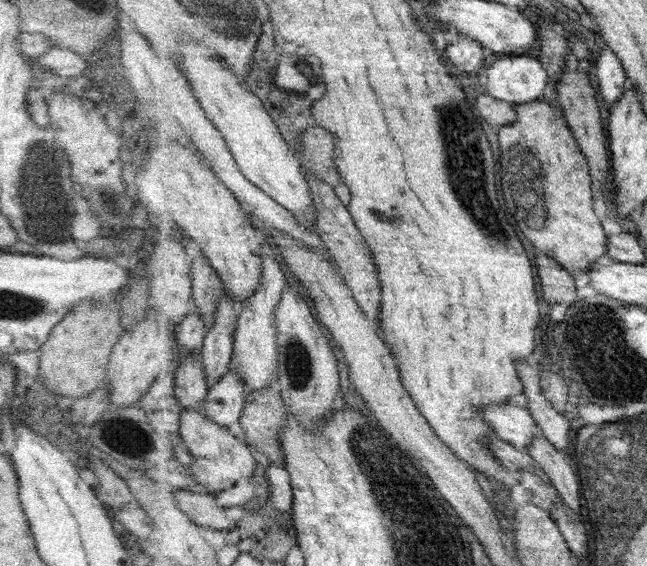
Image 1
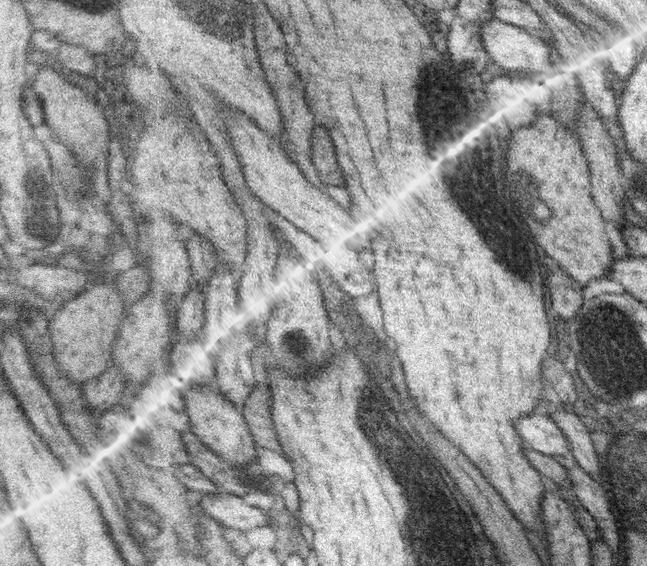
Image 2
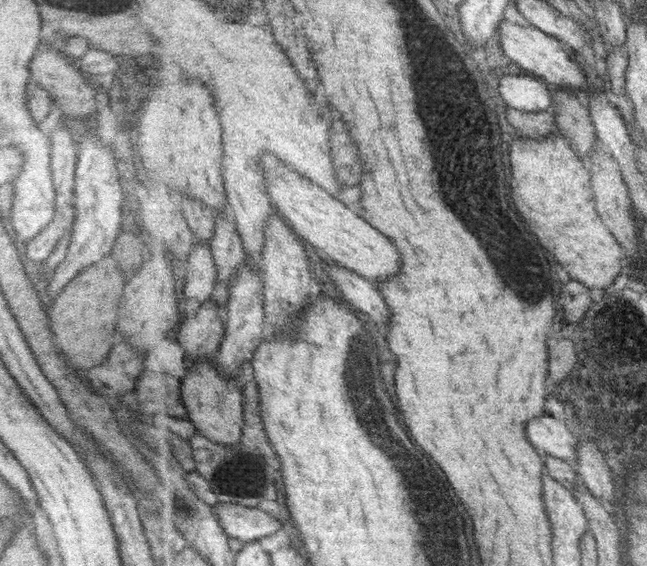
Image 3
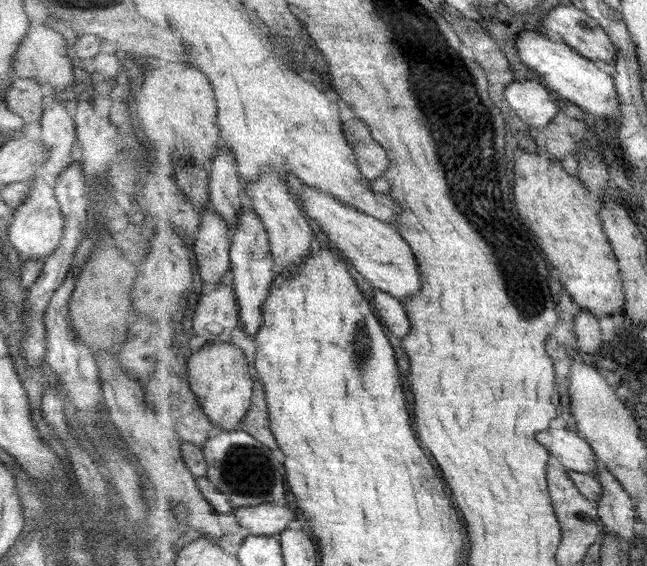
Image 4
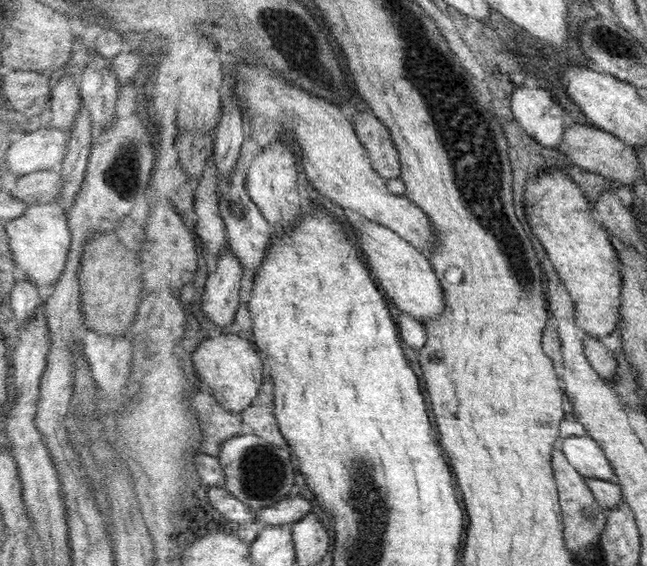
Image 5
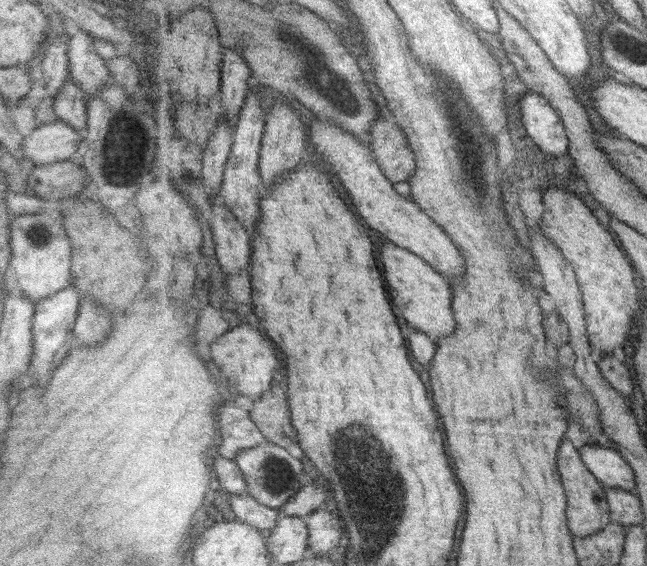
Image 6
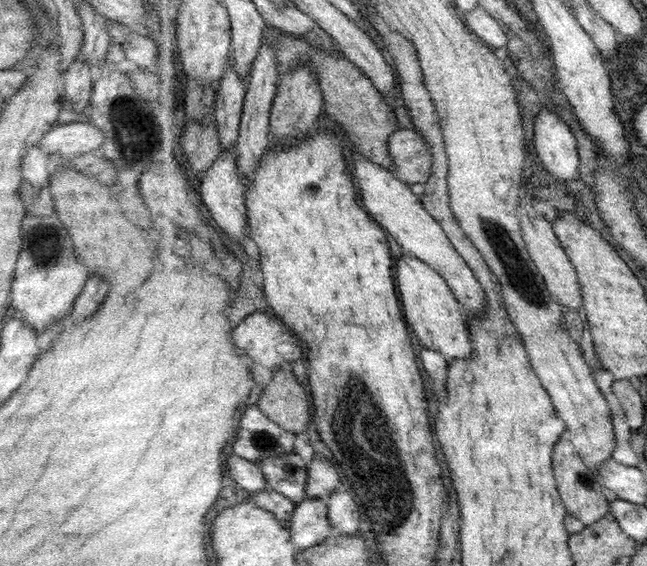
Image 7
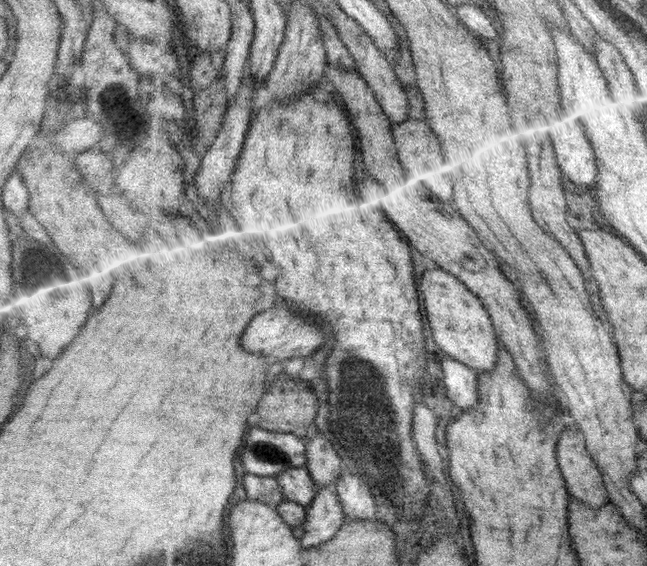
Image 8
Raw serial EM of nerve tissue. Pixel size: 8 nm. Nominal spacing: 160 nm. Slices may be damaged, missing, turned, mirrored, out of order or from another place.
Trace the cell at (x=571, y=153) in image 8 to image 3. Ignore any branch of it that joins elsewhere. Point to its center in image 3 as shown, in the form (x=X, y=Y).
(x=524, y=92)

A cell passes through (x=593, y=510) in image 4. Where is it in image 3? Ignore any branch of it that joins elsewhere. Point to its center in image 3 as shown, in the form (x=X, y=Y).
(x=569, y=520)

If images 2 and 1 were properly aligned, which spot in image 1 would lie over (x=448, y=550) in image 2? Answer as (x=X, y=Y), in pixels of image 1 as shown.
(x=443, y=555)

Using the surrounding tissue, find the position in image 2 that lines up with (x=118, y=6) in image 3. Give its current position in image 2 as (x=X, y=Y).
(x=107, y=3)

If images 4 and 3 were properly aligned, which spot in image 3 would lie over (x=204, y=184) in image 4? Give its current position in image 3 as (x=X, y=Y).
(x=200, y=183)

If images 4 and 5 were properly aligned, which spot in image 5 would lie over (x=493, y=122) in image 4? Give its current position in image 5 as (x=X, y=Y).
(x=494, y=122)

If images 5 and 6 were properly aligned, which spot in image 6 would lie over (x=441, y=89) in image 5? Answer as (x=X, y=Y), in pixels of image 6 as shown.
(x=446, y=93)

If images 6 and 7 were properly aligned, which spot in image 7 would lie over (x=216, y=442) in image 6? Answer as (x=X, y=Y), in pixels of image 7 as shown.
(x=219, y=434)

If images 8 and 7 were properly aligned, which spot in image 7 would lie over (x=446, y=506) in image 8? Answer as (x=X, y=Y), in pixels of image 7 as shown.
(x=446, y=514)

